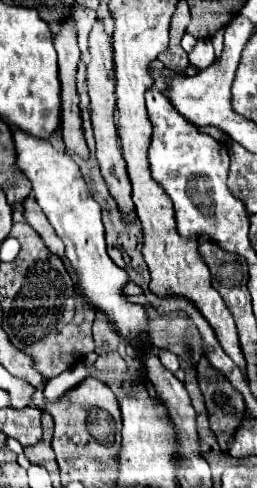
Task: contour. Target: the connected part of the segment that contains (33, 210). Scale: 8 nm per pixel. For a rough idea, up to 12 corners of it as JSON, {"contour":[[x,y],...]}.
{"contour":[[34,198],[24,200],[26,222],[42,236],[48,250],[64,258],[64,244],[56,236],[42,208]]}

